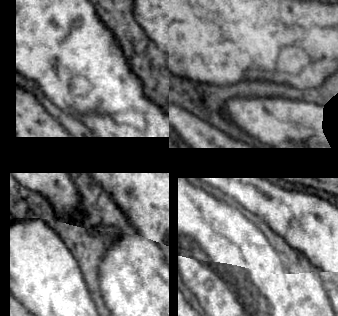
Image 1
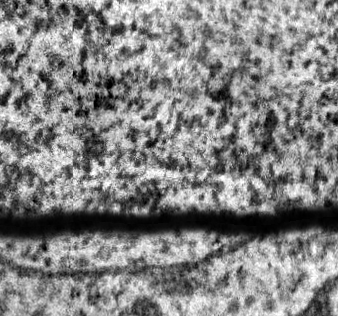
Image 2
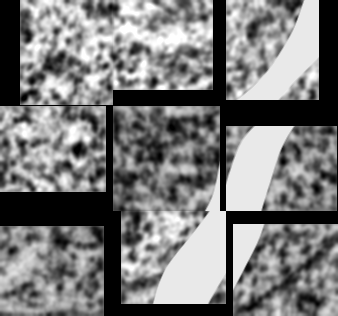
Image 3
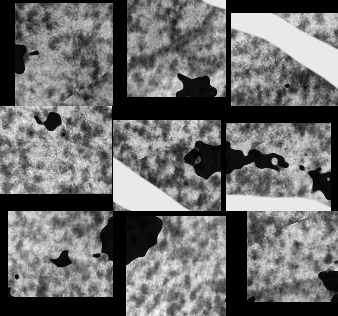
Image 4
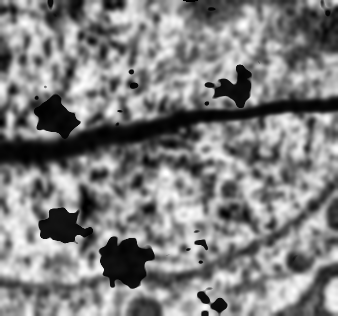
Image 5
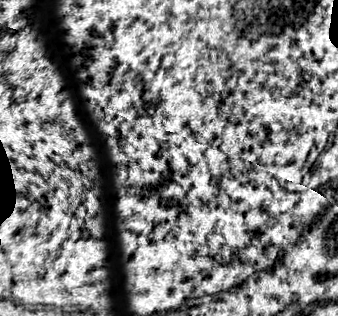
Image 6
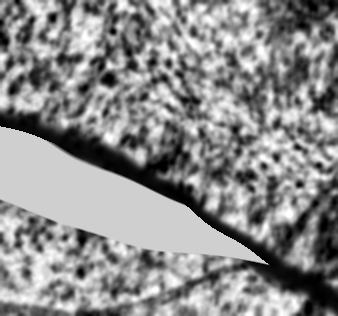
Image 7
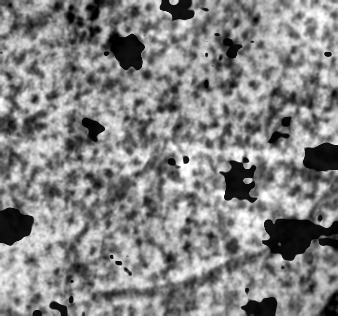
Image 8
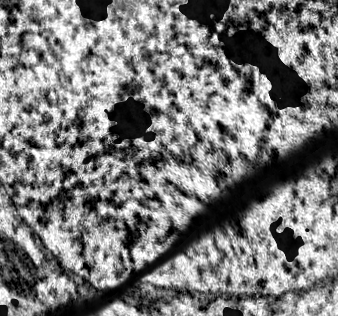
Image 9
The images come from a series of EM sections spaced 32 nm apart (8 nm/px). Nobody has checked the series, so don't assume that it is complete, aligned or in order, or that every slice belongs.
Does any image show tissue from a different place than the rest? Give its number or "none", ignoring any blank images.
1

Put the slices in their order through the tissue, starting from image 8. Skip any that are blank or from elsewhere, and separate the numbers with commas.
8, 2, 9, 4, 3, 5, 7, 6

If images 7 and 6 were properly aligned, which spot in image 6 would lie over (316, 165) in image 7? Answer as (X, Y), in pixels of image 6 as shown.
(285, 163)

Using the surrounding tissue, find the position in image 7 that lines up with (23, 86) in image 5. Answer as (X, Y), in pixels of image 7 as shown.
(24, 57)

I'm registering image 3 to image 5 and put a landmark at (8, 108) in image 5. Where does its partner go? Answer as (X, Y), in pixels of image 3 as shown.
(25, 66)

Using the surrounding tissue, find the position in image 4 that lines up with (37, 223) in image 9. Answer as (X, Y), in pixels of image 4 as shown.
(209, 200)

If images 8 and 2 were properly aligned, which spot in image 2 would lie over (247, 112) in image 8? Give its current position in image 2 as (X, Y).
(240, 144)

